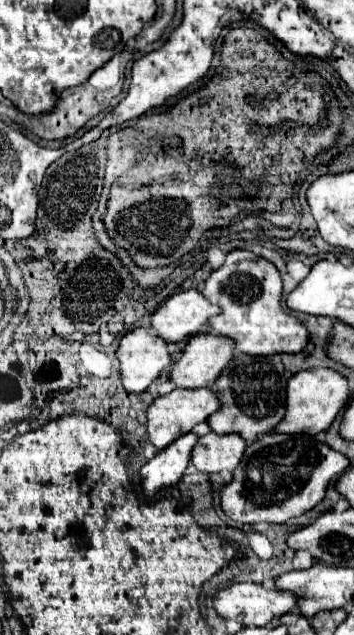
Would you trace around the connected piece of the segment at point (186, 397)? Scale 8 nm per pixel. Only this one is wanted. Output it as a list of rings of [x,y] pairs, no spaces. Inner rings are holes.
[[[174,389],[172,393],[158,397],[148,409],[148,423],[146,423],[148,441],[152,445],[156,445],[158,449],[164,449],[178,437],[190,433],[194,425],[206,421],[220,407],[222,407],[222,403],[212,389]]]

